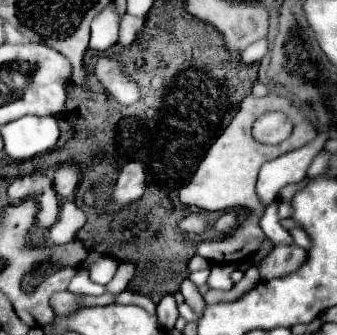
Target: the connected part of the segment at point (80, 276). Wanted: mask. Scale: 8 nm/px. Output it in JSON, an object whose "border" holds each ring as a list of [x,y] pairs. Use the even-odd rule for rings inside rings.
{"border":[[[78,270],[78,274],[72,278],[68,290],[76,294],[92,294],[92,296],[100,296],[106,292],[104,286],[94,284],[89,278],[86,270]]]}

